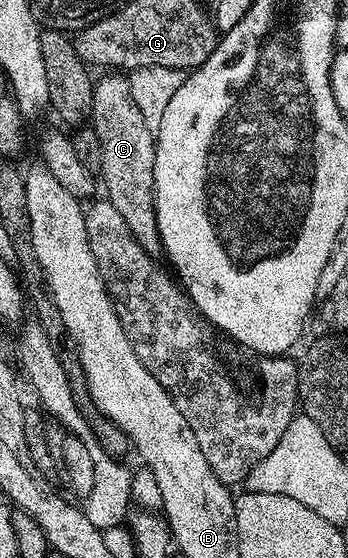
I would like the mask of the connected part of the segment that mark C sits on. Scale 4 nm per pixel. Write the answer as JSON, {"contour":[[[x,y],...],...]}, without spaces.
{"contour":[[[111,71],[108,77],[94,82],[93,103],[89,118],[101,143],[101,189],[106,200],[117,207],[121,219],[129,227],[133,239],[141,243],[143,250],[153,258],[163,253],[163,243],[157,229],[155,214],[155,188],[153,187],[153,163],[155,162],[156,134],[147,126],[137,103],[133,99],[130,80],[122,72]]]}

